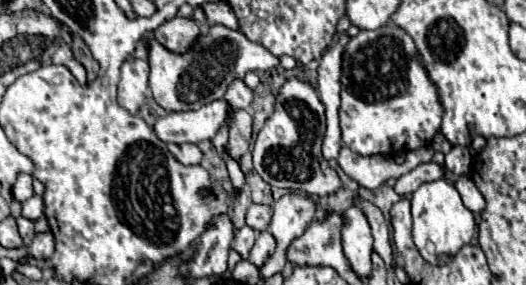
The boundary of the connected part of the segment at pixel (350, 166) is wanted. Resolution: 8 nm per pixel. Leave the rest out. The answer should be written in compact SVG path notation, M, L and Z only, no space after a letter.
M342 147L340 155L338 155L338 163L344 169L344 173L348 177L352 177L360 187L376 189L386 179L390 179L390 177L398 179L400 175L410 173L420 163L432 161L432 157L434 157L432 147L420 147L420 149L410 151L408 159L398 165L392 157L386 157L386 155L368 155L368 157L364 157L364 155L358 155L358 153L350 151L348 147Z

